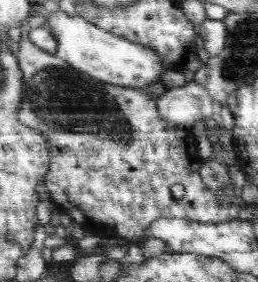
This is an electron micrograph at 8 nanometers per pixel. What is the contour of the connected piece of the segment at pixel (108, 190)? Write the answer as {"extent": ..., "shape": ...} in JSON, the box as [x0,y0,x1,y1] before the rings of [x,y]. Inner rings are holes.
{"extent":[16,22,240,241],"shape":[[[26,22],[20,25],[20,47],[16,57],[19,68],[21,68],[21,72],[23,72],[23,101],[21,101],[21,107],[19,107],[19,111],[17,111],[17,120],[41,132],[45,140],[47,140],[50,160],[44,184],[47,186],[48,193],[53,203],[57,206],[57,209],[70,215],[71,219],[80,223],[86,232],[99,235],[101,238],[119,237],[128,238],[130,241],[139,240],[141,235],[143,235],[143,231],[152,224],[152,221],[160,217],[187,218],[188,220],[205,223],[221,223],[224,221],[237,220],[240,214],[239,206],[228,206],[226,202],[221,201],[219,194],[207,188],[205,182],[203,182],[203,178],[199,175],[199,170],[204,160],[197,156],[197,140],[191,133],[191,127],[173,124],[161,118],[156,101],[153,100],[147,92],[143,92],[142,88],[124,88],[99,81],[97,78],[87,76],[81,71],[77,71],[69,62],[65,61],[63,58],[57,57],[56,53],[47,52],[33,45],[33,43],[29,41],[30,30],[29,24]],[[173,185],[183,185],[185,195],[183,195],[181,199],[176,199],[173,196],[171,192],[171,187],[173,187]]]}

